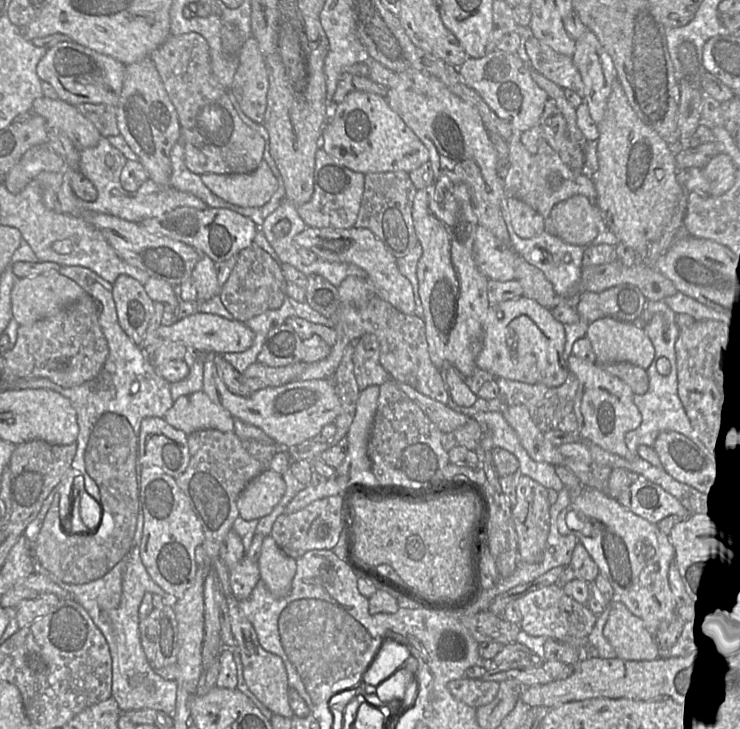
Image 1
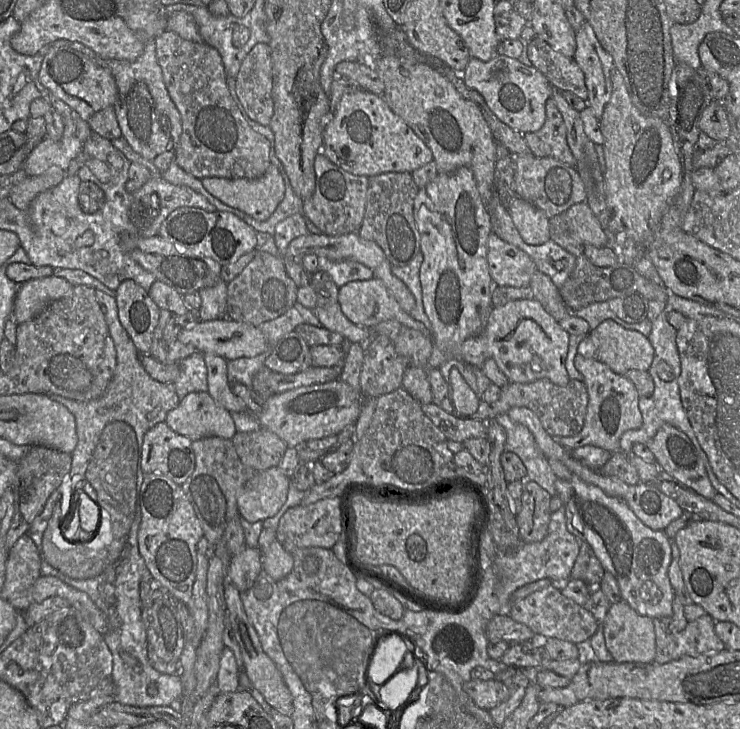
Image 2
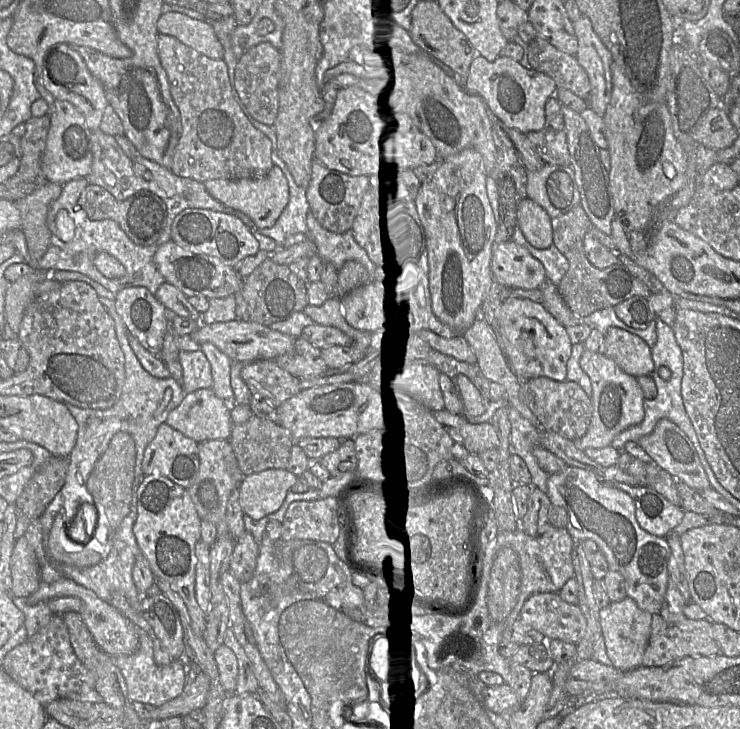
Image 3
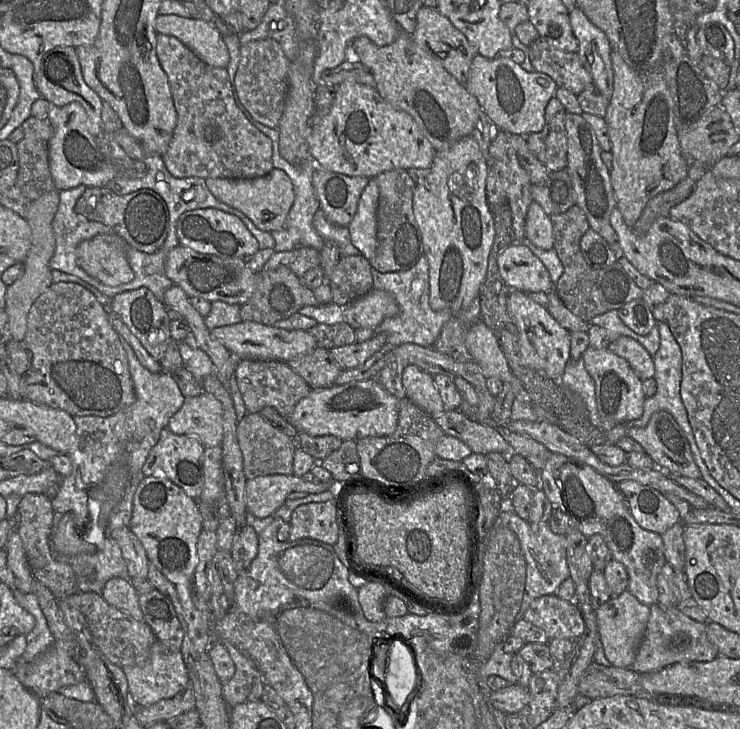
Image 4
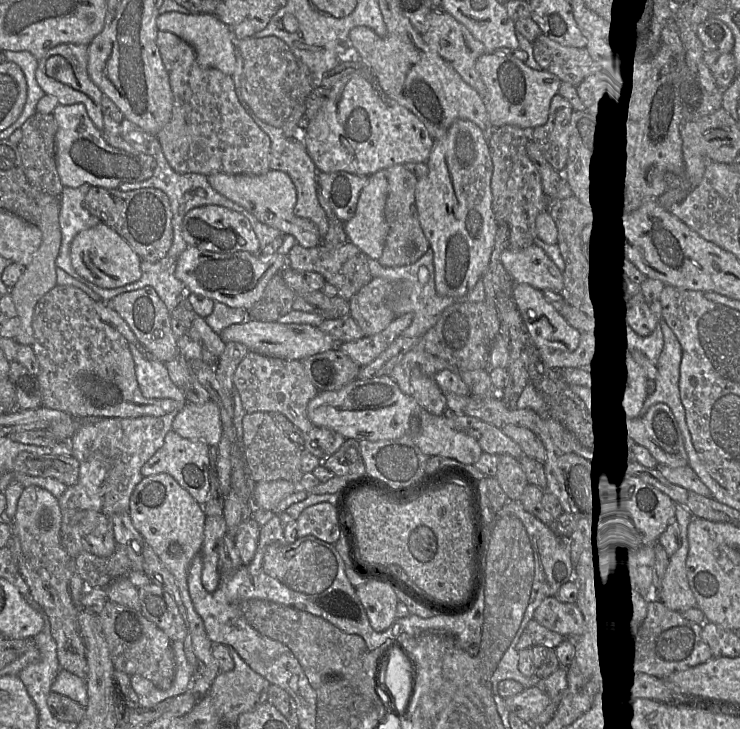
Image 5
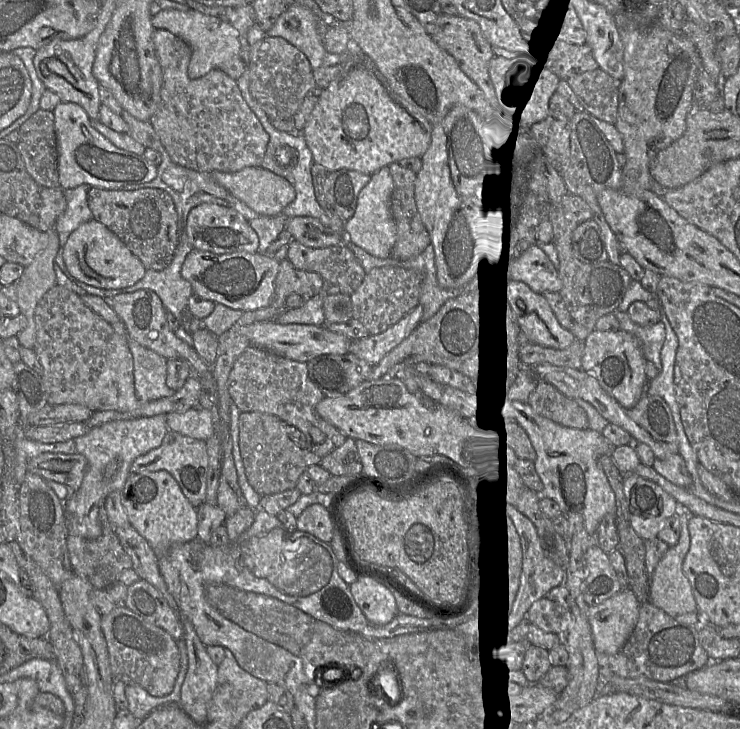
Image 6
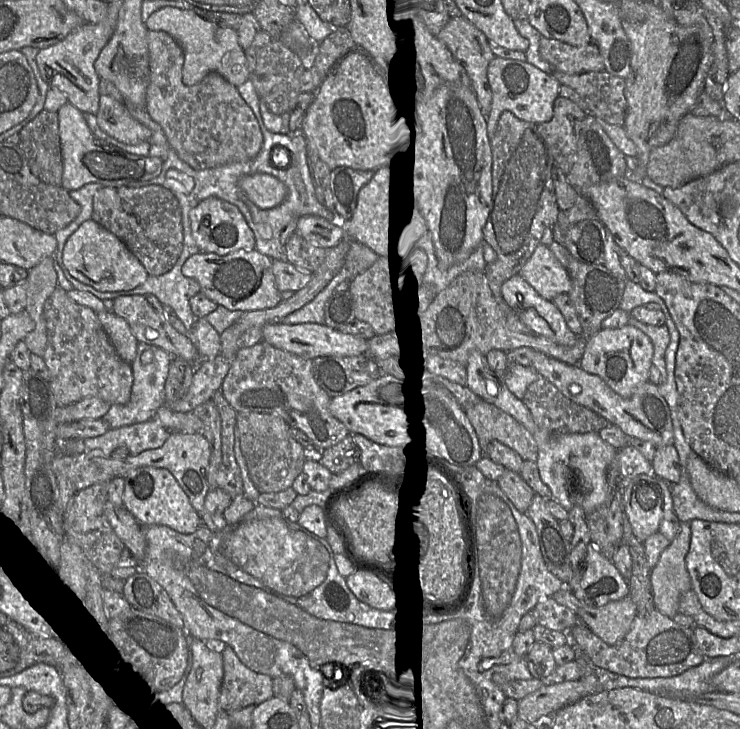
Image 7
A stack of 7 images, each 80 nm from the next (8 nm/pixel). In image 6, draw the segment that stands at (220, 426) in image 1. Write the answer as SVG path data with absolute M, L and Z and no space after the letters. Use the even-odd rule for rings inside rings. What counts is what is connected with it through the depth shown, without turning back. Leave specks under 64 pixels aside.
M193 407L185 412L170 412L166 416L168 429L182 435L206 441L215 433L212 413L208 409Z

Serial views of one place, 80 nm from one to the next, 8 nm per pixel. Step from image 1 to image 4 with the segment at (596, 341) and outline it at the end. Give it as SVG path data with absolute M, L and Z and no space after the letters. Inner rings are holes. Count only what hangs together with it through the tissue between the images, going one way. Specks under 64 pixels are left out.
M620 336L610 342L608 348L625 359L641 380L654 377L654 361L648 351L637 340L628 336Z

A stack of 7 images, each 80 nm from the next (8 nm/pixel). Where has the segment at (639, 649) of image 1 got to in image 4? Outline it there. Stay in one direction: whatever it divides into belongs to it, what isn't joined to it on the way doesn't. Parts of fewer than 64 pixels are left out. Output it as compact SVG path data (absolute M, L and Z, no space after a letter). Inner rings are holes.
M625 590L619 596L598 606L596 616L600 643L606 658L614 667L630 668L646 631L650 606L641 603L629 590Z

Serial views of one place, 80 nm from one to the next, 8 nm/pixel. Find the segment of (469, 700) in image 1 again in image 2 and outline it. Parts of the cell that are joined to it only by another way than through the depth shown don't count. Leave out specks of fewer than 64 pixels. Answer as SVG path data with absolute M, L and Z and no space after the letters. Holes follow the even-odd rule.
M471 679L463 684L463 691L483 709L490 710L505 701L509 696L506 685L497 679Z

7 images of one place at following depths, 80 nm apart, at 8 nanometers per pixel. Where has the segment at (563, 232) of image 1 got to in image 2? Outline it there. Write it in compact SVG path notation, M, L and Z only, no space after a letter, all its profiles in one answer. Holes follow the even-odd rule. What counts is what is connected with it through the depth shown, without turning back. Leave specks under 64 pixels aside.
M586 201L572 205L564 215L570 233L577 241L597 247L609 245L607 235Z

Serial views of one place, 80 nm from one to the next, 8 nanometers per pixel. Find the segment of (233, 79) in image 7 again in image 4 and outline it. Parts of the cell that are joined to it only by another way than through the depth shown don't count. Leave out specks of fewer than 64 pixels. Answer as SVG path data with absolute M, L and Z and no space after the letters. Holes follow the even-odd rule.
M163 14L157 16L155 30L176 37L208 65L219 68L228 66L229 53L223 36L207 21Z

